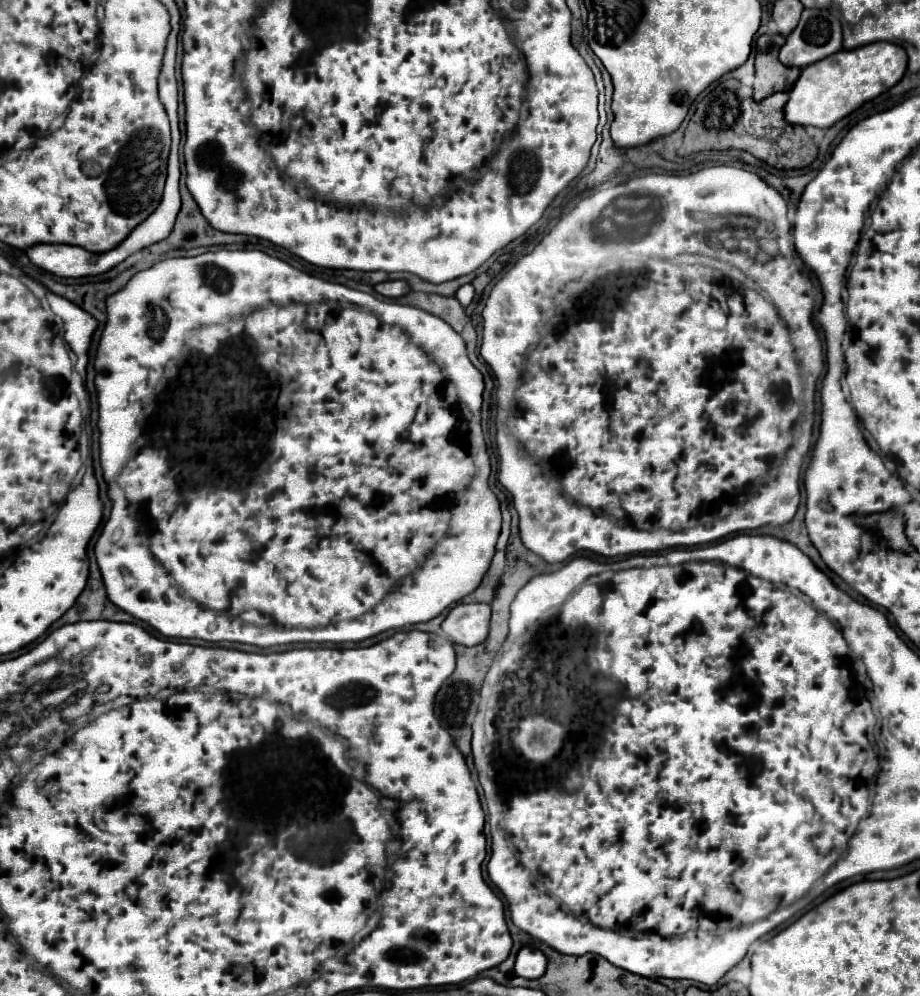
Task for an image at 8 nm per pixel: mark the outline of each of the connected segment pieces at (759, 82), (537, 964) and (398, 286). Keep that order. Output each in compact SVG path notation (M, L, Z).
M762 35L756 41L756 81L754 81L754 99L762 101L778 91L790 91L800 69L786 67L778 59L778 51L784 45L782 35Z
M522 947L516 959L516 973L526 979L538 979L546 971L546 955L532 947Z
M384 281L384 283L378 283L374 289L380 295L390 297L390 299L396 299L396 297L400 297L400 295L404 295L404 293L410 291L410 287L408 287L406 281Z

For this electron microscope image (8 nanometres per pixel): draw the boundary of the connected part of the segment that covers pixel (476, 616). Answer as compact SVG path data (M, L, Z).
M470 603L454 607L442 621L442 633L458 645L480 645L488 637L490 605Z

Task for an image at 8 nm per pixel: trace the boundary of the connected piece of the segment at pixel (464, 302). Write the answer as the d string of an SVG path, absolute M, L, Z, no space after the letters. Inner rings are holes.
M462 285L462 287L456 291L456 299L460 301L462 307L468 307L470 301L474 299L474 287L472 287L472 285Z

